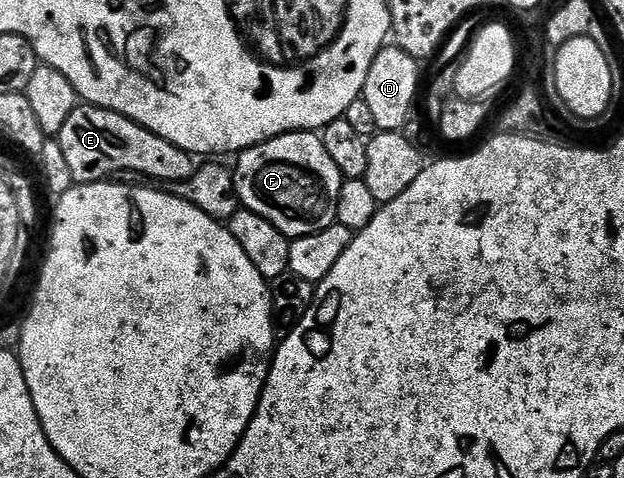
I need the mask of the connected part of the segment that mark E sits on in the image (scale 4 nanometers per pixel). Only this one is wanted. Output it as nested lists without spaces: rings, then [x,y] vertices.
[[[78,105],[67,117],[63,129],[56,135],[56,141],[63,149],[63,157],[71,169],[71,177],[74,184],[100,183],[108,180],[120,170],[133,170],[144,176],[146,180],[161,179],[162,184],[174,183],[175,181],[187,181],[195,170],[194,156],[188,151],[179,149],[179,145],[171,145],[163,137],[151,133],[146,127],[140,127],[135,121],[131,121],[126,115],[120,115],[114,111],[108,111],[102,107]]]

